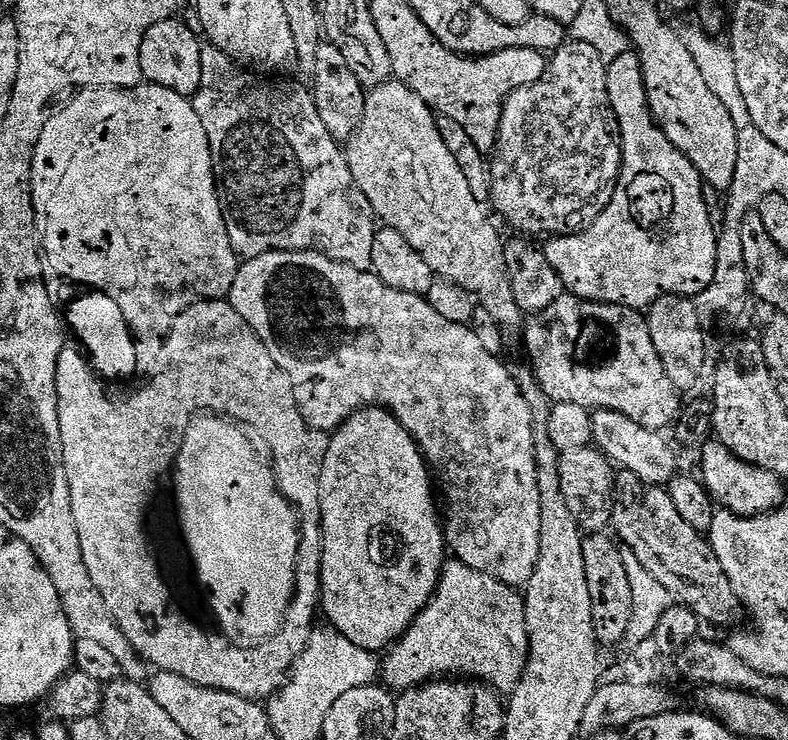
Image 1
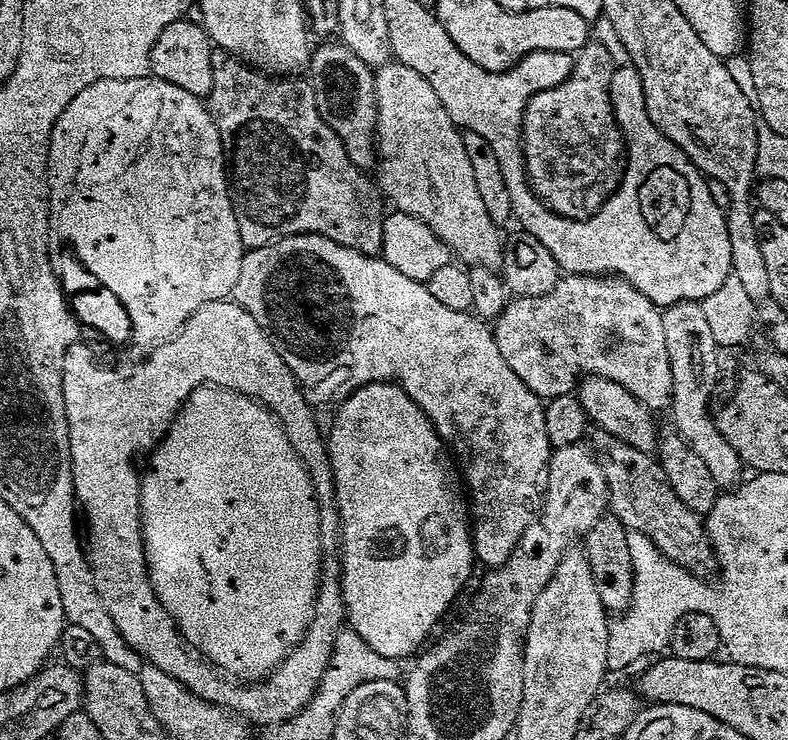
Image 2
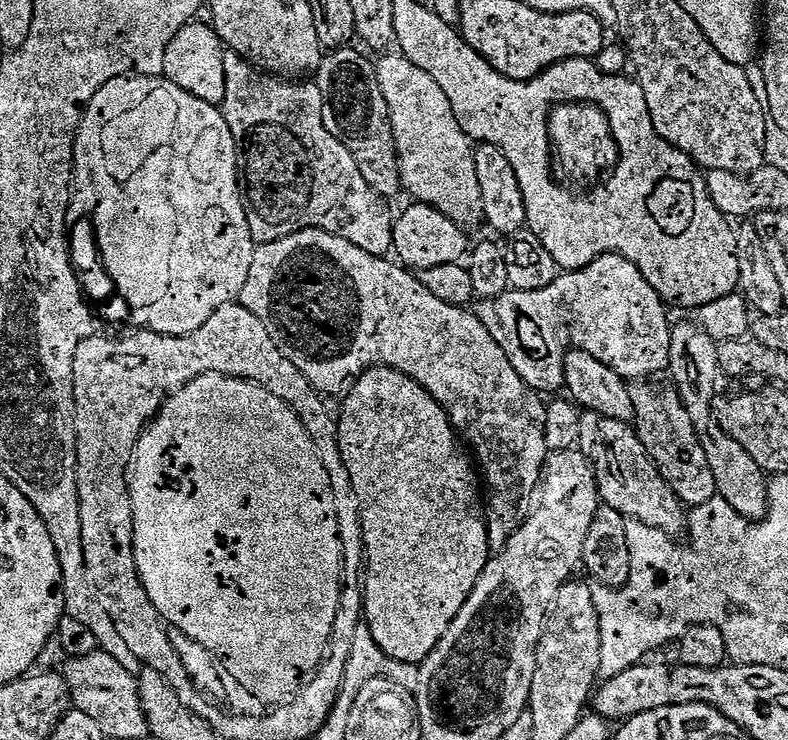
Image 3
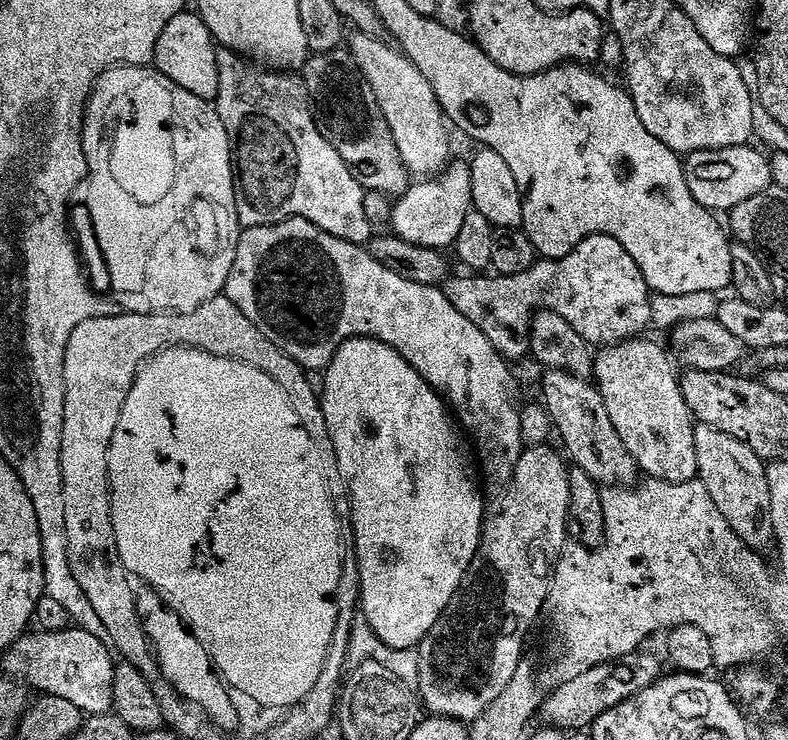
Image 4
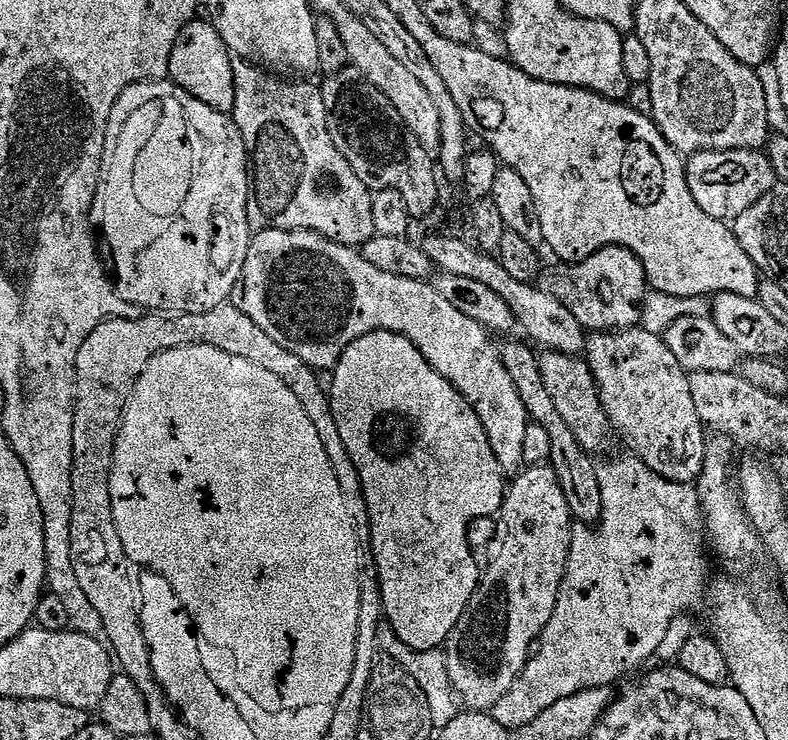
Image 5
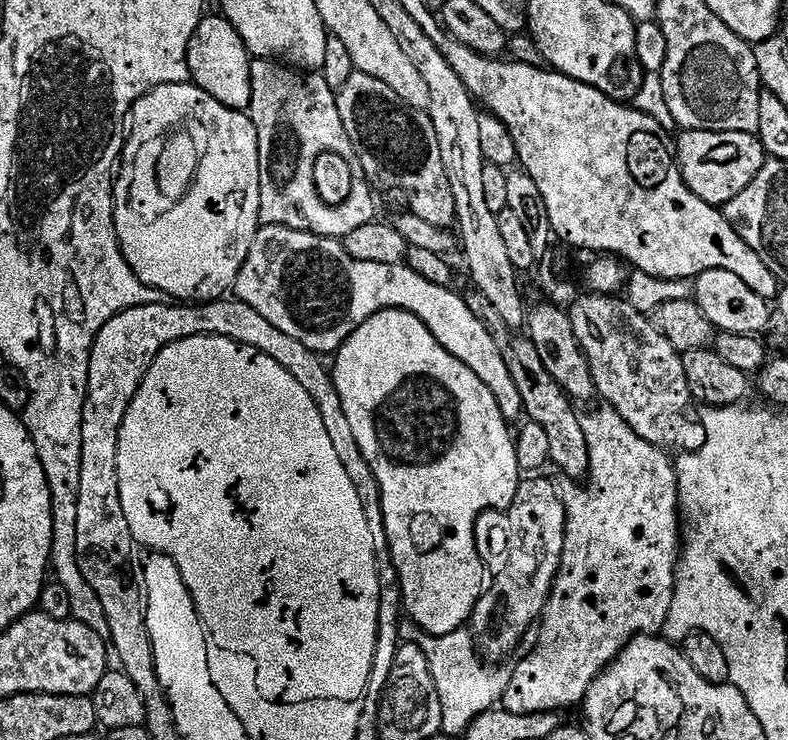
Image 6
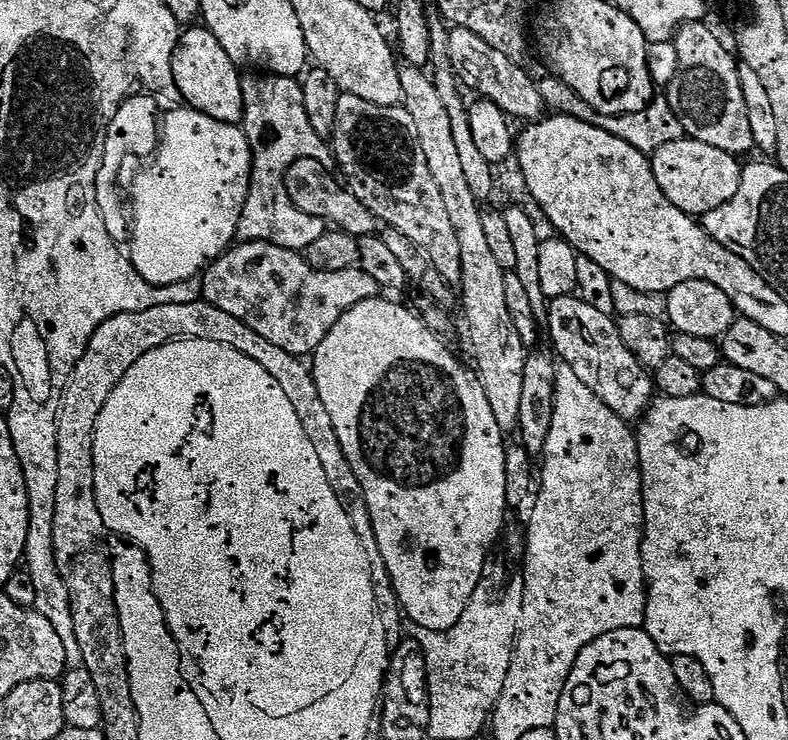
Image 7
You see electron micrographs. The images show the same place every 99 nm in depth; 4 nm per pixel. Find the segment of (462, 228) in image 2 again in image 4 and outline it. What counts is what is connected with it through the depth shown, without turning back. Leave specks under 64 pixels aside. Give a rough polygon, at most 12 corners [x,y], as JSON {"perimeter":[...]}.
{"perimeter":[[352,44],[413,177],[452,156],[444,109],[407,56]]}

